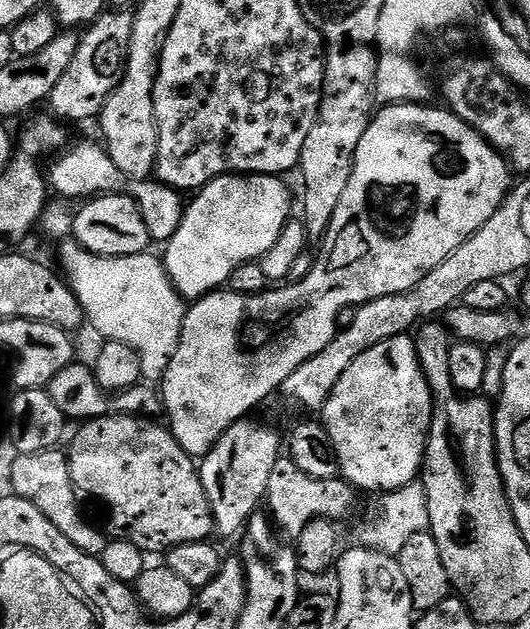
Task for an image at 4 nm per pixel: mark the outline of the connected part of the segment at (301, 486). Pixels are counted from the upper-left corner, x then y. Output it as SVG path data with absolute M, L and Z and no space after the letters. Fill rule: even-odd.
M280 458L269 474L265 508L268 508L266 511L270 519L284 537L297 538L305 530L305 526L309 526L309 522L314 520L340 522L339 520L345 519L355 508L355 496L357 490L346 480L309 478L309 474L305 474L305 470L301 470L289 458Z

